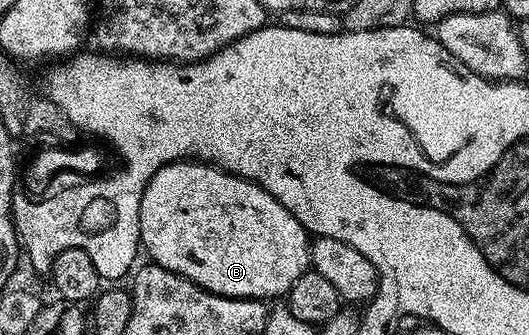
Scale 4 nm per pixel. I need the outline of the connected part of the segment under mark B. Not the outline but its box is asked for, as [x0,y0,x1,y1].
[139,159,312,298]

